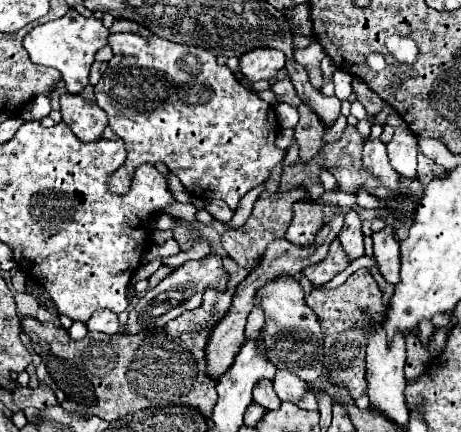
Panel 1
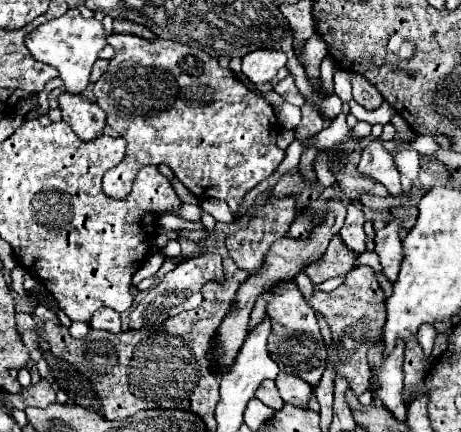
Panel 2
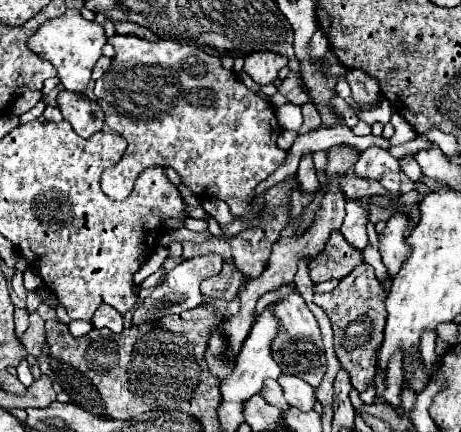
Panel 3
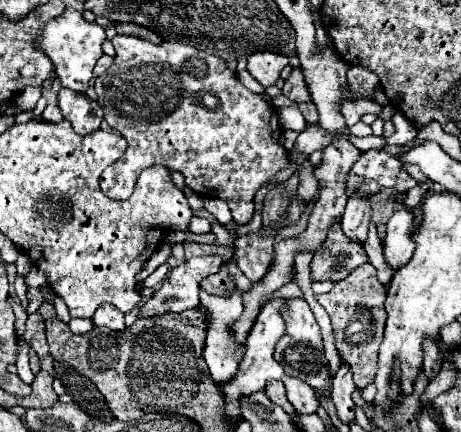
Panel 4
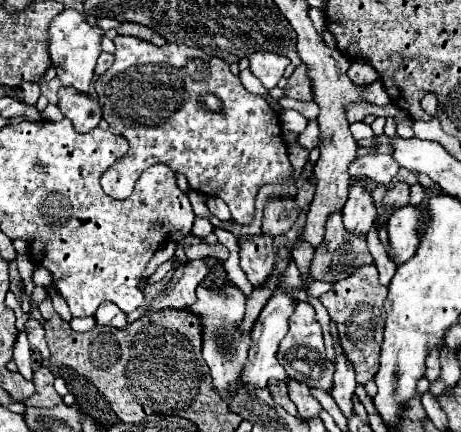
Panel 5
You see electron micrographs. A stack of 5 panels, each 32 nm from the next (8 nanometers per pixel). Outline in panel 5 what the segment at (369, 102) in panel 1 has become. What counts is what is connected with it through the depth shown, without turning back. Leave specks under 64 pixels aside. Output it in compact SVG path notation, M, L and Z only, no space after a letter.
M354 62L347 71L347 75L356 86L368 86L368 84L374 84L376 80L376 72L368 64L362 64L362 62Z

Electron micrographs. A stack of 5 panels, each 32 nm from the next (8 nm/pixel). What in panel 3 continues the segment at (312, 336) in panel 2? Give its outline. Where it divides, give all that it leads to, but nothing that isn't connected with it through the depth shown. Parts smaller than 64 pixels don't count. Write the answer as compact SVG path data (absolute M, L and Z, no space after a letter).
M292 292L284 298L278 298L272 304L272 312L280 322L280 332L276 334L276 340L272 340L272 356L276 364L280 364L284 374L298 376L306 380L310 386L318 388L322 382L322 376L326 372L326 356L324 356L324 344L320 336L318 322L312 314L312 310L306 306L304 298L298 292Z

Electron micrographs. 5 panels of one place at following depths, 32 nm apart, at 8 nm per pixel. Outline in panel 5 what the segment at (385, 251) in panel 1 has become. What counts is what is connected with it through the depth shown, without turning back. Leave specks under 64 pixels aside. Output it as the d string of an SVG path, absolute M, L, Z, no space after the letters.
M402 206L388 218L386 222L388 242L390 242L388 258L396 266L408 262L414 256L418 248L416 232L420 230L422 220L424 220L422 208L414 208L414 206Z

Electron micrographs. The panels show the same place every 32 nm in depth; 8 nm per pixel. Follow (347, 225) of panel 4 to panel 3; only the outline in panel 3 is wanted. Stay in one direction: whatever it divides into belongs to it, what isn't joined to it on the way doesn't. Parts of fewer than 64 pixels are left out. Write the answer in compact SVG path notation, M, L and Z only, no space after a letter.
M348 200L346 204L346 218L340 228L348 244L352 244L356 250L364 250L368 244L366 236L366 222L368 222L368 212L358 200Z

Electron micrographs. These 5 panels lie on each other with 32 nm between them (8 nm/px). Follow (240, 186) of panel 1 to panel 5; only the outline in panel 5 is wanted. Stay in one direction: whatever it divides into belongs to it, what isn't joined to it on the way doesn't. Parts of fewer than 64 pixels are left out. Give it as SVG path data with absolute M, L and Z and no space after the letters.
M116 36L114 46L116 60L102 76L98 76L94 88L98 92L104 120L114 132L122 134L128 140L130 148L116 164L112 164L112 168L102 174L100 184L104 192L116 200L128 198L134 190L134 182L138 180L138 176L146 168L162 162L174 172L184 174L188 186L194 192L222 198L228 204L234 222L250 224L258 190L264 184L288 182L294 172L288 160L288 148L282 140L278 114L268 104L268 100L250 94L242 86L240 78L230 72L230 66L224 60L210 56L198 48L176 42L154 46L152 42L134 36Z

